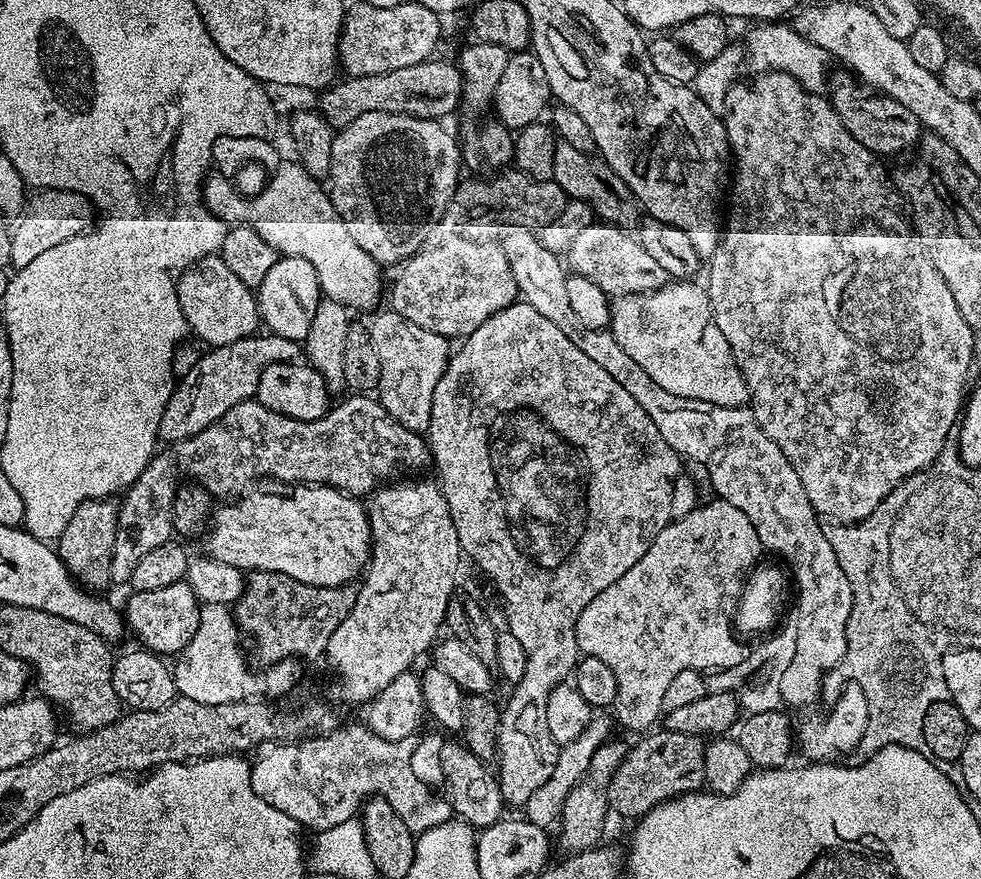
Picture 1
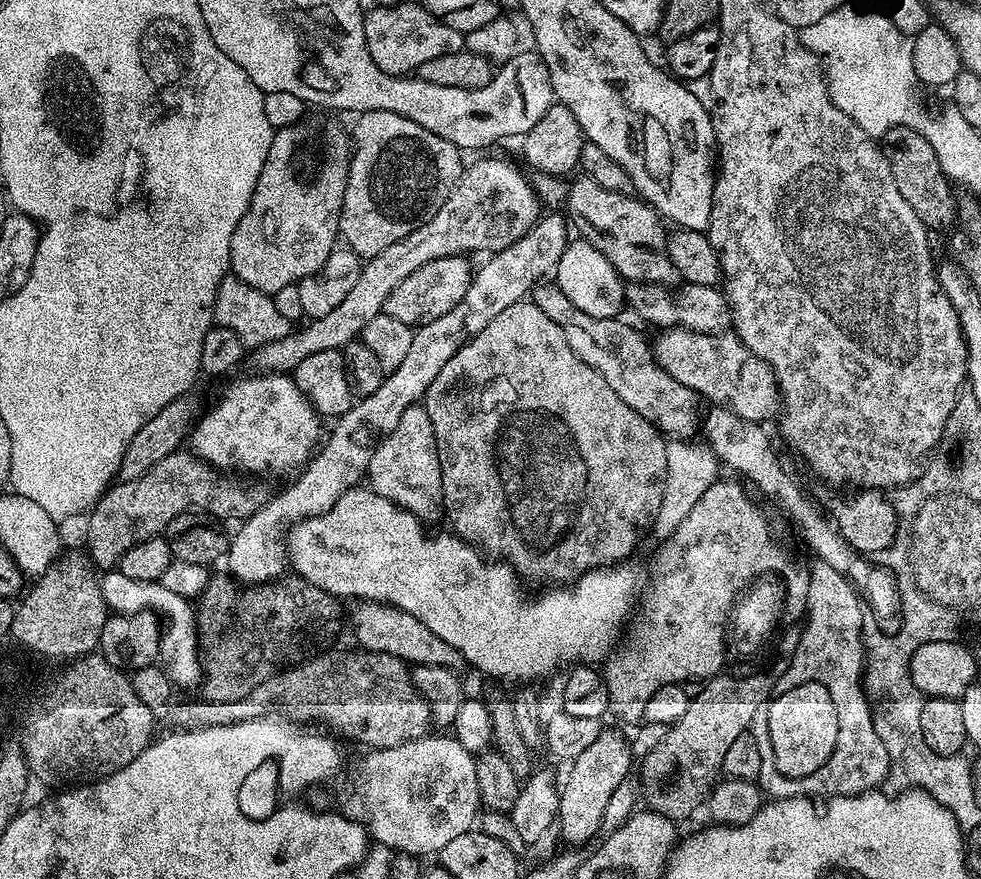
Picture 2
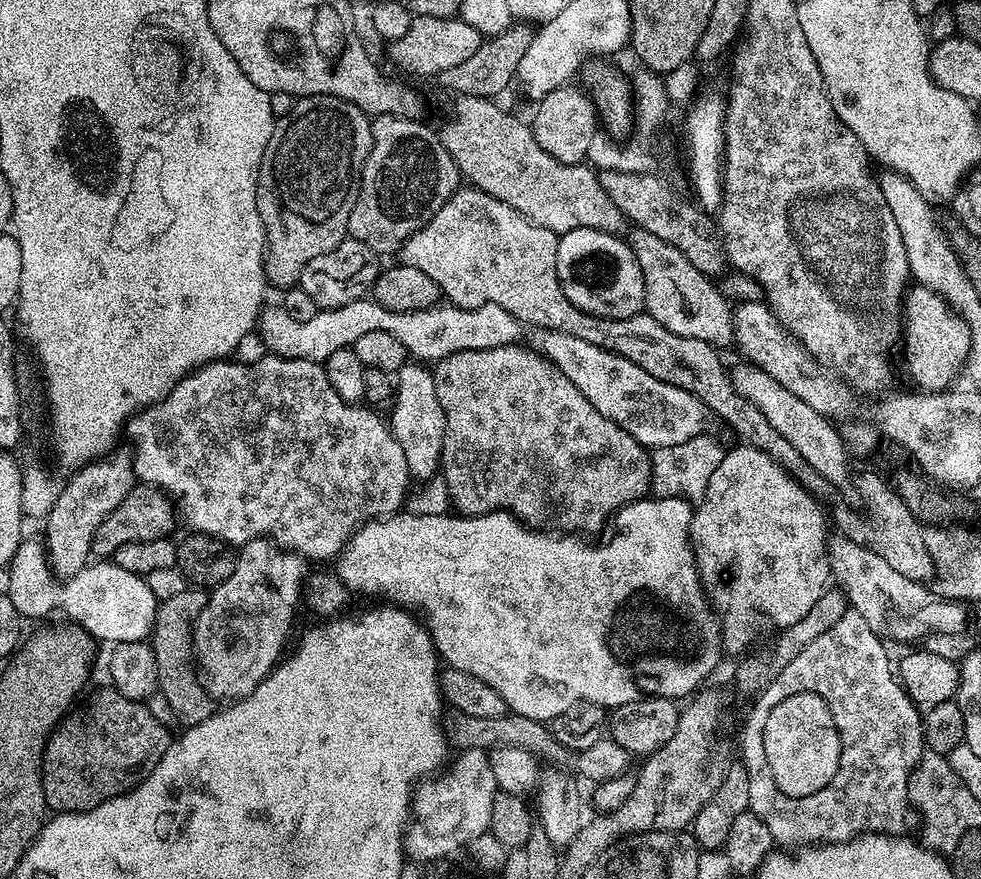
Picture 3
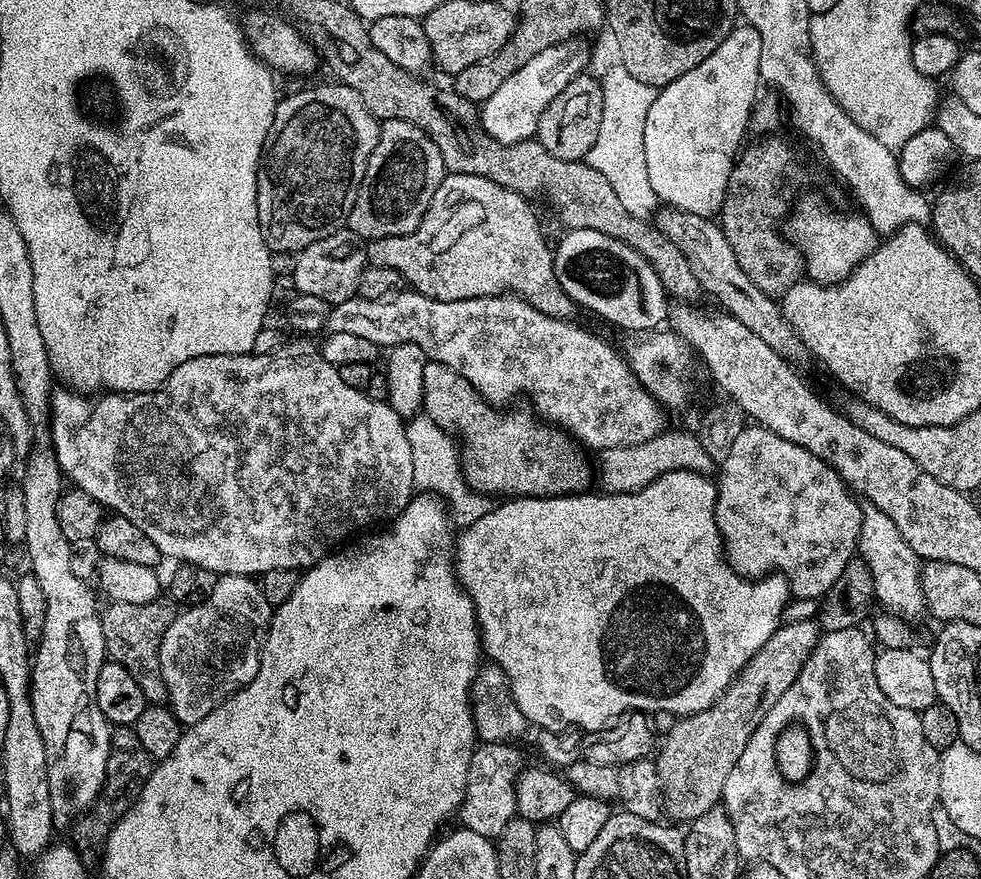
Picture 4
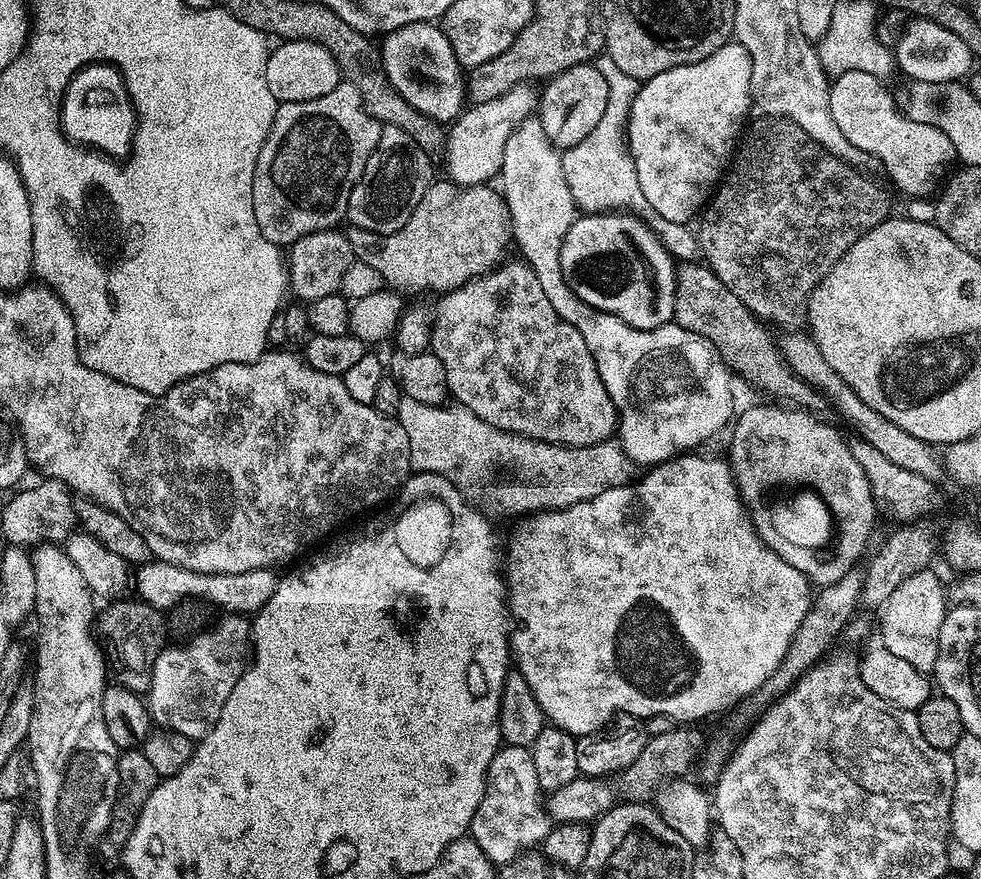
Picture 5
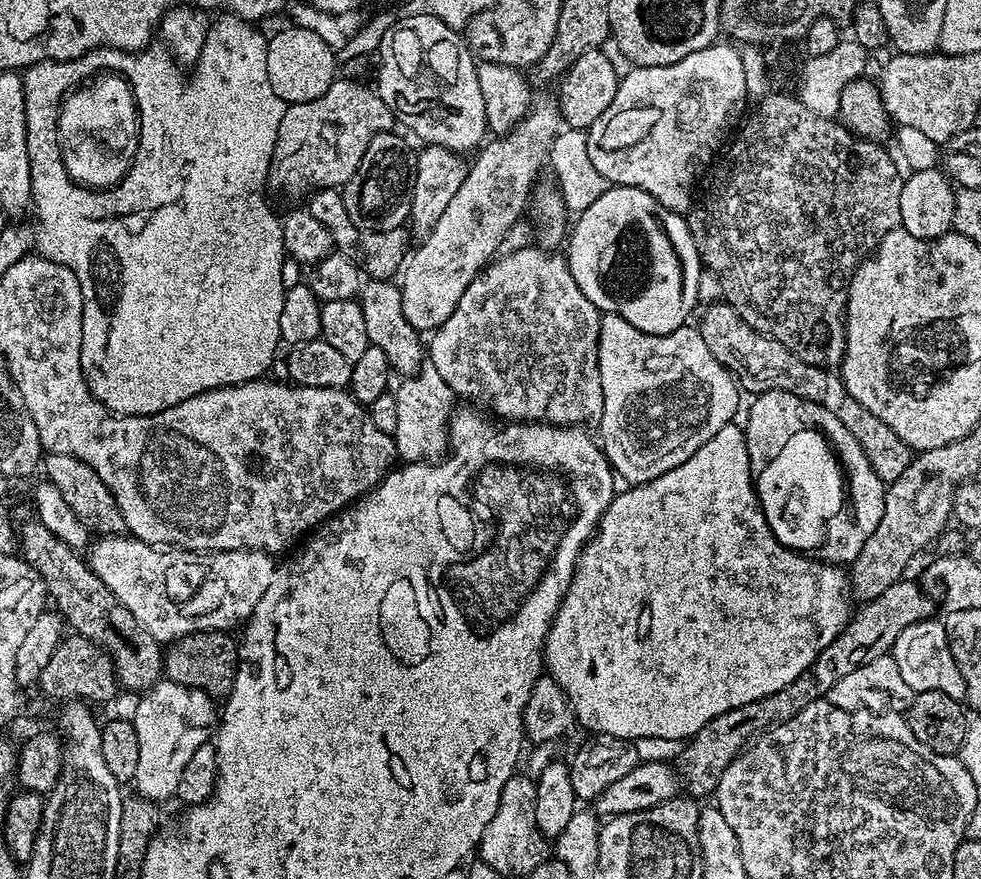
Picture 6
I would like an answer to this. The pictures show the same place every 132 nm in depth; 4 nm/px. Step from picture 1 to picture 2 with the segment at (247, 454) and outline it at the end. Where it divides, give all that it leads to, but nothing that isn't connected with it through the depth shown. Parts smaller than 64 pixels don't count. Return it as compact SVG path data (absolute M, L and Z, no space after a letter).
M174 451L162 458L162 462L146 470L146 474L115 483L96 501L87 517L87 555L97 569L115 569L130 546L138 546L138 542L161 535L172 519L191 513L197 507L195 504L200 504L198 508L201 513L215 517L220 522L243 522L270 497L269 490L260 485L263 483L247 484L244 480L247 479L236 474L222 474L221 469L213 468L191 451Z

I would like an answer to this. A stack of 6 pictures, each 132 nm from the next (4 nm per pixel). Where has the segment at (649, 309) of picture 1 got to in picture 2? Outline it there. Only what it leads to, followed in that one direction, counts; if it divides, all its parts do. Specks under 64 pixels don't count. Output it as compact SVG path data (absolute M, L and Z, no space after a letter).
M679 326L659 334L661 336L654 343L654 355L670 378L694 390L709 405L730 410L743 420L765 422L777 419L782 401L776 375L768 363L755 356L736 335L697 334Z

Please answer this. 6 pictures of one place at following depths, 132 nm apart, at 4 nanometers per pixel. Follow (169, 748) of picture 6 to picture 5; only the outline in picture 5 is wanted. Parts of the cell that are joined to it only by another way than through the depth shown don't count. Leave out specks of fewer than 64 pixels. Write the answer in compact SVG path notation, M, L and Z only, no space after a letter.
M240 614L223 618L216 628L191 637L185 648L161 649L152 668L146 703L153 723L161 729L190 737L193 742L202 740L220 720L222 706L248 664L251 623Z

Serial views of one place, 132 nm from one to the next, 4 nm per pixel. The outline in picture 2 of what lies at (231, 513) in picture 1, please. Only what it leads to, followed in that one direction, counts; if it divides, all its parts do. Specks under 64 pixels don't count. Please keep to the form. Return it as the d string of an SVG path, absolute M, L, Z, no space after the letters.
M357 486L346 490L336 502L325 513L320 516L310 517L308 520L303 520L295 524L292 529L289 529L286 534L287 547L287 563L290 565L291 571L296 572L305 585L313 584L313 589L319 590L321 593L335 596L337 598L345 598L344 596L354 596L357 601L381 601L387 605L391 605L400 611L405 611L406 614L412 614L414 618L418 618L427 629L432 630L434 634L438 634L444 642L448 642L450 646L455 648L461 656L465 665L473 664L480 672L485 672L488 676L497 676L500 680L520 680L516 682L534 682L530 680L540 680L543 676L551 674L555 668L560 668L563 664L567 666L596 666L601 662L607 661L617 647L618 641L621 639L620 631L624 628L624 623L628 620L628 615L632 612L632 607L636 604L636 599L643 597L646 592L646 585L649 583L650 576L640 564L632 564L633 562L621 562L610 568L596 568L593 572L586 572L579 580L569 583L567 586L552 586L548 592L540 592L537 596L527 596L520 589L522 584L521 577L517 576L516 571L508 567L504 562L492 562L492 565L487 568L484 565L485 557L481 555L477 549L461 540L459 536L451 531L436 532L431 536L427 532L425 525L414 514L410 514L404 508L400 508L394 502L390 502L386 498L382 498L377 492L372 491L368 486Z

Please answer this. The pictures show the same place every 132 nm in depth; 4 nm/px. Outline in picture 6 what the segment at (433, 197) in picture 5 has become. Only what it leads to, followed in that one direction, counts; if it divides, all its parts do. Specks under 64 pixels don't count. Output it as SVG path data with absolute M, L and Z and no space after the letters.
M322 188L313 191L307 200L306 211L314 214L314 218L318 218L318 222L322 222L322 226L326 226L332 239L333 249L341 252L346 258L350 258L350 262L358 265L365 277L374 280L392 280L395 277L395 272L397 275L401 271L406 253L410 248L408 236L404 233L403 227L375 232L354 226L354 222L350 222L350 214L346 214L344 197L335 188Z

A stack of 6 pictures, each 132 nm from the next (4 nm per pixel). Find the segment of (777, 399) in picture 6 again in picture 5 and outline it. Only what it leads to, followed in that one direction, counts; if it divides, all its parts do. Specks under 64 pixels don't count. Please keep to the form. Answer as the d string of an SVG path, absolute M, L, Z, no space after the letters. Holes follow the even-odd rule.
M764 402L757 408L748 408L731 425L732 432L732 456L730 463L732 466L732 477L736 479L736 486L740 489L740 499L744 501L749 509L754 510L754 523L757 532L765 544L769 544L794 570L802 570L802 574L808 577L813 585L823 586L838 582L842 574L846 574L851 568L857 567L860 555L864 552L864 547L868 544L868 539L872 536L872 527L876 524L878 509L876 499L870 490L870 482L858 466L858 458L854 458L849 441L844 441L840 437L840 432L836 428L831 428L819 415L803 411L795 406L777 406L772 402ZM779 488L784 490L808 490L817 492L826 502L834 521L834 535L829 543L811 548L810 546L794 546L774 530L772 521L772 510L768 500L768 491L776 492Z

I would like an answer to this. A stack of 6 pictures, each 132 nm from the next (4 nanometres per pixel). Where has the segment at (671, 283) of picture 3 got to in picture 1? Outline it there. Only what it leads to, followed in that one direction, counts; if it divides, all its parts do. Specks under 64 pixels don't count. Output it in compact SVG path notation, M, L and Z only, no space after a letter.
M563 142L557 143L554 150L554 179L558 186L562 186L565 196L587 201L593 213L603 223L615 224L617 228L628 230L632 223L633 227L641 219L641 205L626 186L626 182L622 182L619 174L595 155L574 150L574 146Z

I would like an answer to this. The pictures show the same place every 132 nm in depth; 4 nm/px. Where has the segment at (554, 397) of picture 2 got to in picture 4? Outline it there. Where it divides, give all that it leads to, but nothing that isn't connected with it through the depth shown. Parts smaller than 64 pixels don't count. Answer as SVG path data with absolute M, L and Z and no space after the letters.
M430 362L426 366L426 374L422 374L422 382L424 383L424 407L423 415L431 418L434 422L438 422L438 426L442 426L444 432L451 432L453 437L459 438L458 447L460 449L460 468L464 471L464 480L472 487L475 492L483 492L489 498L515 498L518 496L566 496L569 494L584 494L589 491L588 488L594 484L594 464L587 460L585 449L581 447L577 441L573 440L567 432L555 427L549 426L545 421L537 418L531 411L528 412L508 412L512 410L501 410L499 407L487 404L480 396L480 392L474 386L470 386L470 382L466 382L466 378L462 378L444 364Z

